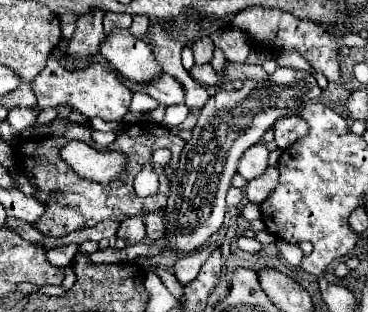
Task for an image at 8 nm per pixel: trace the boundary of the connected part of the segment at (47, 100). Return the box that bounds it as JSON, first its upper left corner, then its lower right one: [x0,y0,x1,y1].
[32,56,132,122]

